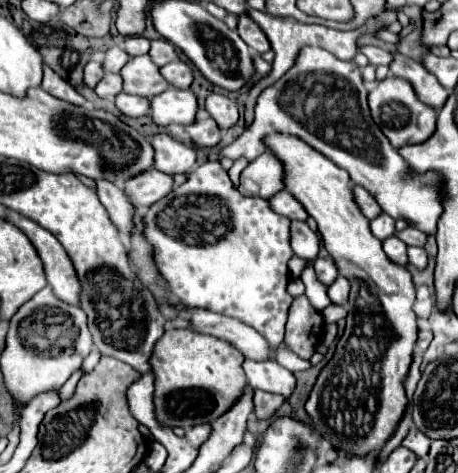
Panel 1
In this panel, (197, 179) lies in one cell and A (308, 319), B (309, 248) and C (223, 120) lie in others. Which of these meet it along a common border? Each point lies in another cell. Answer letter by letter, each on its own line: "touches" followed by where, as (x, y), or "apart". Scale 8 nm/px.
A: touches (286, 319)
B: touches (290, 238)
C: apart

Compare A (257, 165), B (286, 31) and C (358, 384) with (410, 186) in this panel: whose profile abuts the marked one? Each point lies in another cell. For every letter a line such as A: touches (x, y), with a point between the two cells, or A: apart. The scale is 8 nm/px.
A: touches (258, 156)
B: touches (291, 67)
C: touches (310, 147)

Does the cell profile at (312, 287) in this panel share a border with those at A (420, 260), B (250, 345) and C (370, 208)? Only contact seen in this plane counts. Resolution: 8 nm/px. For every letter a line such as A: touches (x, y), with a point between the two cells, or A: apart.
A: apart
B: apart
C: apart

